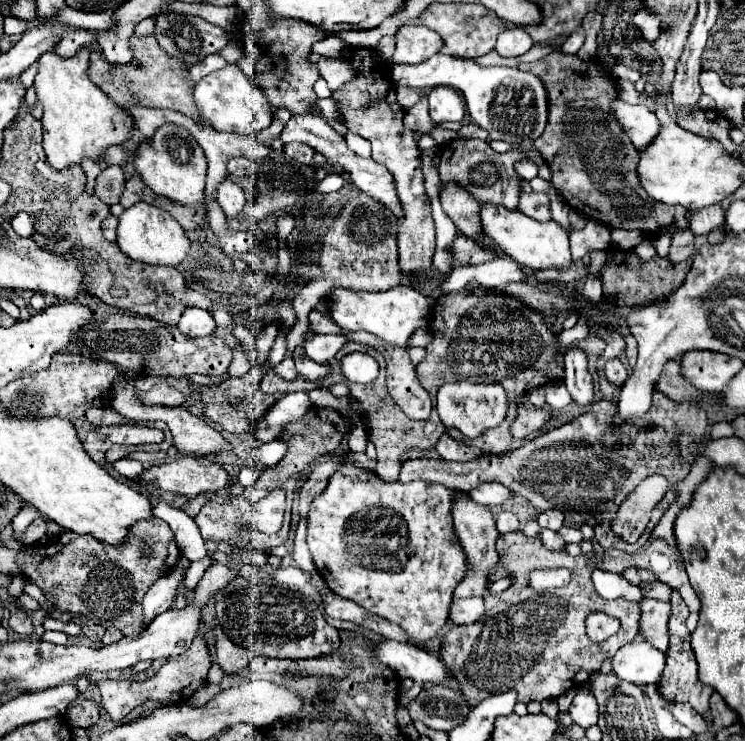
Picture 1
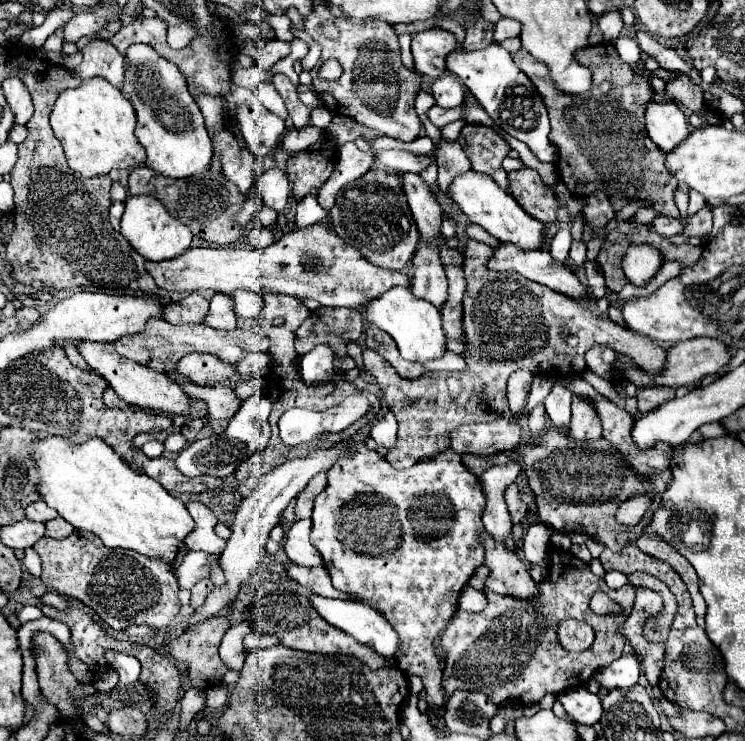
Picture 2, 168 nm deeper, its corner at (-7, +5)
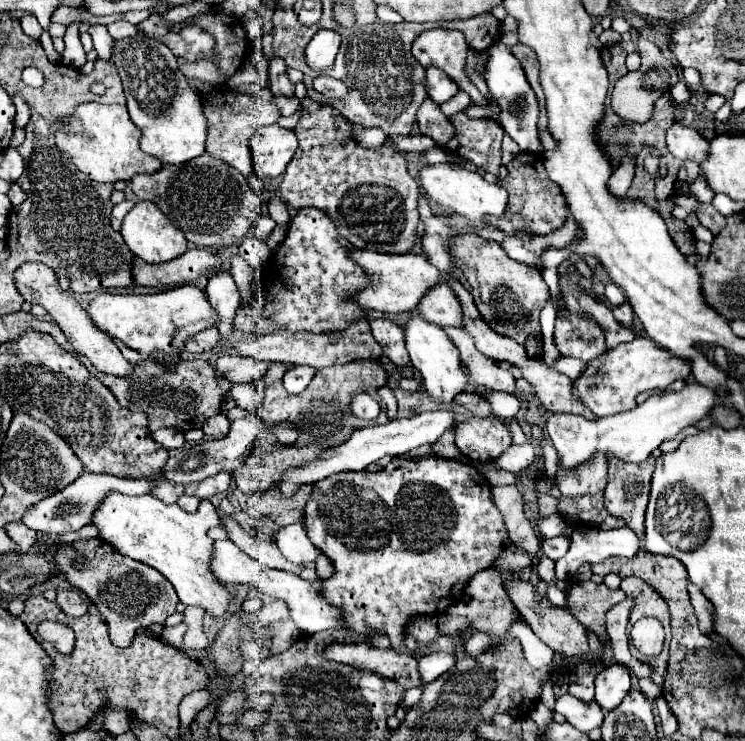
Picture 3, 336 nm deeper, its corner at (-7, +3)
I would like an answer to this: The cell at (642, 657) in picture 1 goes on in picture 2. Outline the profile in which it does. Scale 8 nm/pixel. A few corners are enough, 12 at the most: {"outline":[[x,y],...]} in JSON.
{"outline":[[626,652],[594,678],[602,692],[630,688],[642,674],[642,658]]}

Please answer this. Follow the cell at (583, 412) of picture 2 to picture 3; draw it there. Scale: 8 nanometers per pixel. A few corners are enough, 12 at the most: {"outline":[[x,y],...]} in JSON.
{"outline":[[588,462],[560,478],[564,496],[604,492],[608,462]]}

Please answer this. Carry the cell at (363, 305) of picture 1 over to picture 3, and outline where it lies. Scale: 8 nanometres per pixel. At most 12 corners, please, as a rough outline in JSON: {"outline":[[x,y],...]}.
{"outline":[[410,316],[406,348],[434,402],[452,402],[468,368],[440,326]]}

